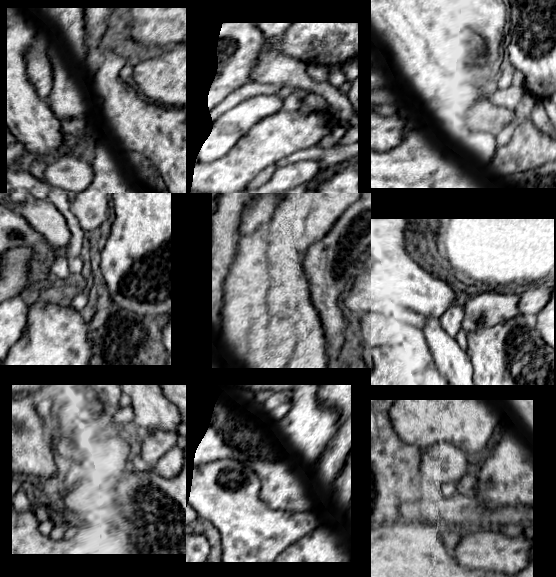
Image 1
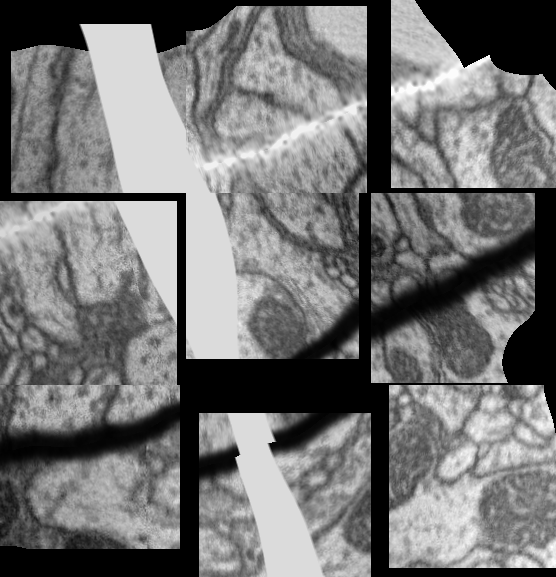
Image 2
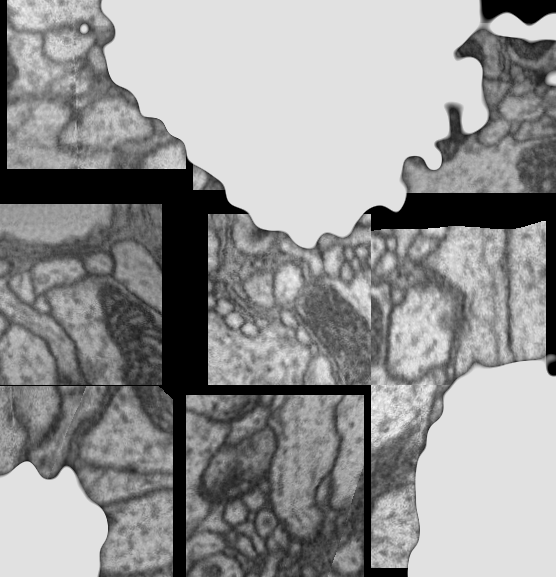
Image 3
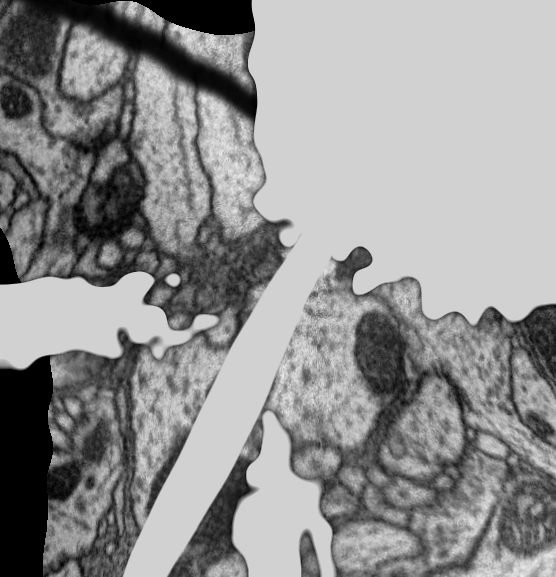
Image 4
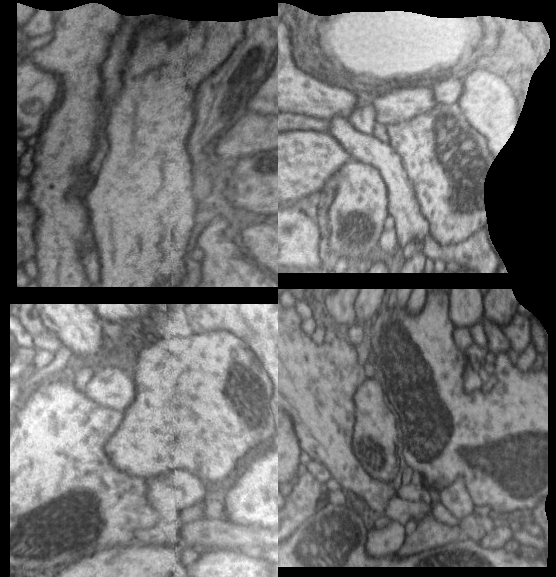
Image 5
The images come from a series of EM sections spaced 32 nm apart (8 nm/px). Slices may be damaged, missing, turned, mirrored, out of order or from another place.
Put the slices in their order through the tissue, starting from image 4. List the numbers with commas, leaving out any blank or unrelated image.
4, 3, 2, 5, 1

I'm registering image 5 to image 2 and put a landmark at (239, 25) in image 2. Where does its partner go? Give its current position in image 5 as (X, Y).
(259, 55)

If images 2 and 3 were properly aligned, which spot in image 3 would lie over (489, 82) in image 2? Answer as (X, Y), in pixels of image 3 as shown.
(81, 266)

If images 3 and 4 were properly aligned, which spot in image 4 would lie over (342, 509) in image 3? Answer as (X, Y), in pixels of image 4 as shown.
(231, 249)

